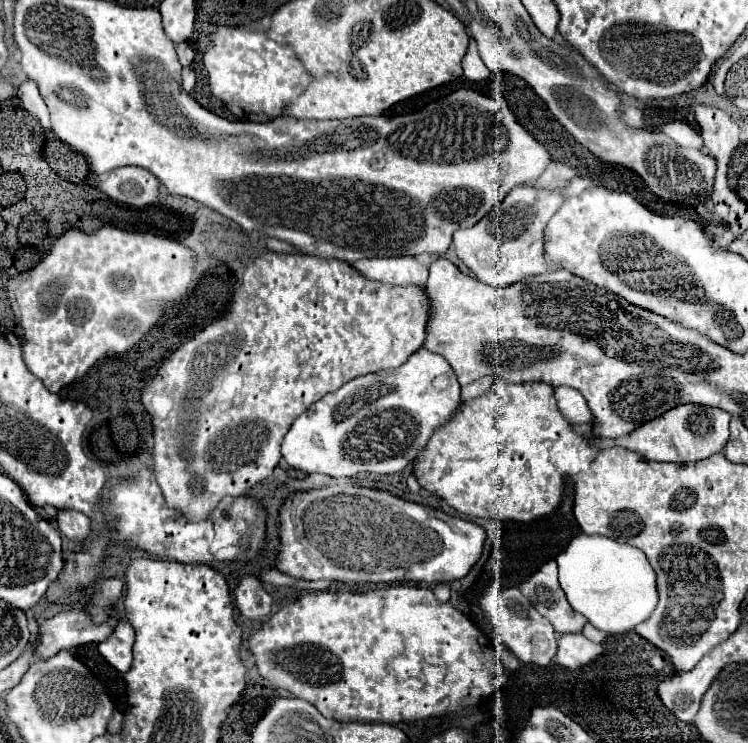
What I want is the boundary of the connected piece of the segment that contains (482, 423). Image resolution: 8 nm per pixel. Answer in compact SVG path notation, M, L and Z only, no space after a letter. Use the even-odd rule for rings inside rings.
M497 379L481 397L461 401L457 413L435 429L413 461L413 477L423 489L443 499L457 513L479 519L529 523L551 515L561 505L563 479L587 471L599 453L601 449L591 439L575 433L573 425L561 415L551 385L543 381L507 383Z

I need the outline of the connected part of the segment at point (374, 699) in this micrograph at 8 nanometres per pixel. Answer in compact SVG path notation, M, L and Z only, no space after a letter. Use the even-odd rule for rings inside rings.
M407 583L401 585L391 585L391 587L381 587L381 589L371 589L371 591L317 591L317 593L307 593L299 597L297 601L285 605L281 611L277 611L259 631L253 631L249 637L249 651L255 657L257 669L261 677L269 679L273 685L287 689L299 699L309 701L317 711L323 713L323 717L335 719L335 721L385 721L385 723L399 723L399 721L417 721L417 719L429 719L429 717L439 717L445 713L453 713L461 707L469 705L479 705L485 699L495 695L509 682L509 673L497 663L487 661L485 647L487 647L487 637L461 613L457 611L451 603L441 603L435 599L433 591L429 587L409 587Z

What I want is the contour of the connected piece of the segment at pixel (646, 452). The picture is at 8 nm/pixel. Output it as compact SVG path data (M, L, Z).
M679 405L653 421L647 421L639 429L635 429L629 435L623 435L619 439L597 439L593 441L607 447L623 447L627 451L633 451L641 455L645 461L657 461L657 463L693 463L703 461L705 457L711 457L715 453L721 453L727 439L729 439L729 419L731 415L723 409L715 407L703 407L703 405Z

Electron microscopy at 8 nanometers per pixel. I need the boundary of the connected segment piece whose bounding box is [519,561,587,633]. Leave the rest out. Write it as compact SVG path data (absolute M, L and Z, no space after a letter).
M547 561L535 575L519 585L521 593L535 605L535 609L549 619L559 633L579 633L585 627L585 617L575 613L565 599L557 581L557 563Z

